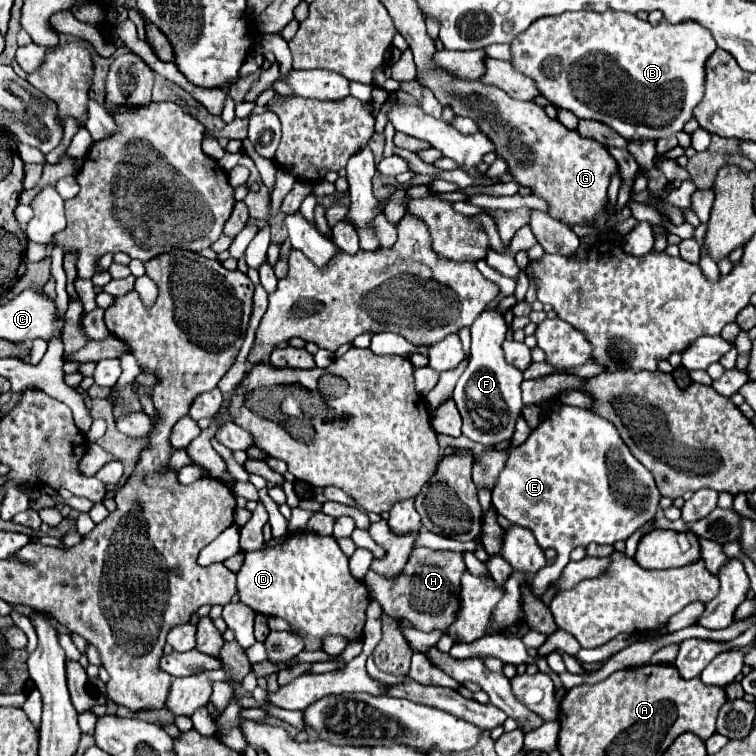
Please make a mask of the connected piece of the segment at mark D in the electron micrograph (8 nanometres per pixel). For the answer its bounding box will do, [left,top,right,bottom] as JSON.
[237,531,371,651]

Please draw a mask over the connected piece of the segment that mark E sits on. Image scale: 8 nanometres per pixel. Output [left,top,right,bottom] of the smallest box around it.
[493,405,661,595]

